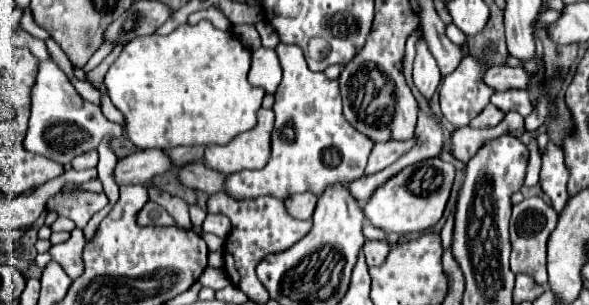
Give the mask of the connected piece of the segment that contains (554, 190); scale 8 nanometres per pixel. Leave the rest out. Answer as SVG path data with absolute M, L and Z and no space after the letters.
M549 141L543 153L543 165L541 165L541 189L547 193L557 213L561 213L561 209L569 199L567 179L569 179L569 173L567 173L567 167L563 165L563 153L554 142Z

